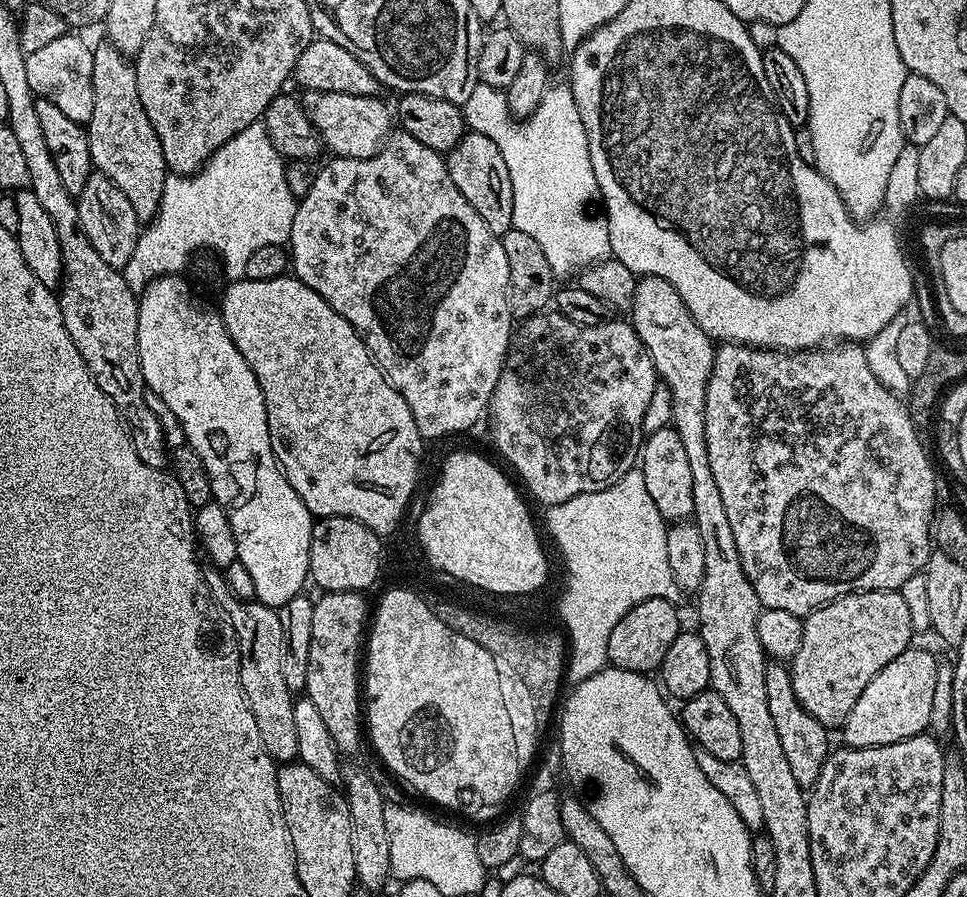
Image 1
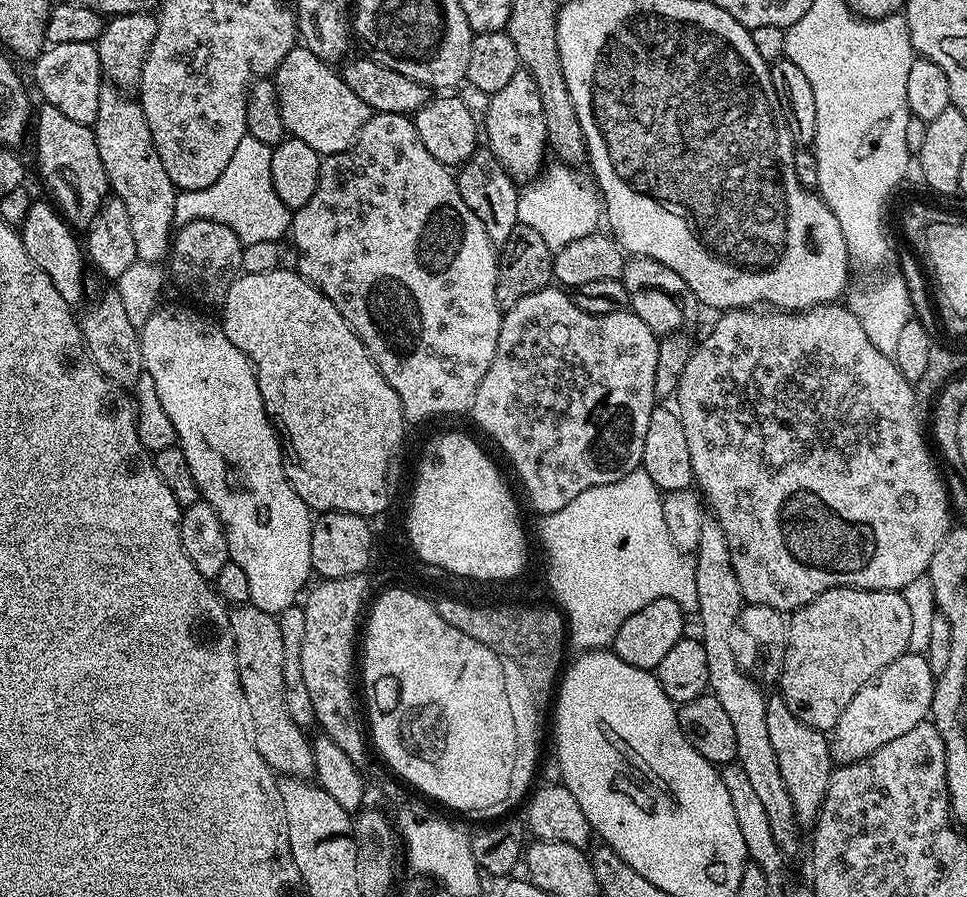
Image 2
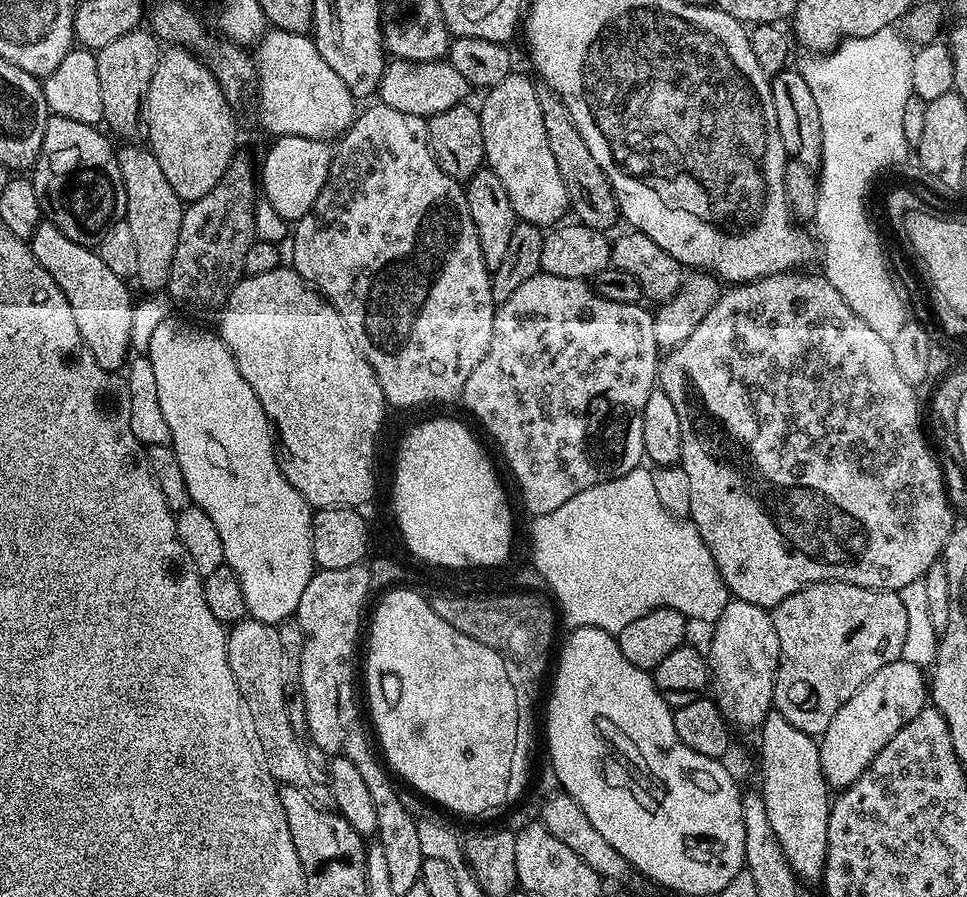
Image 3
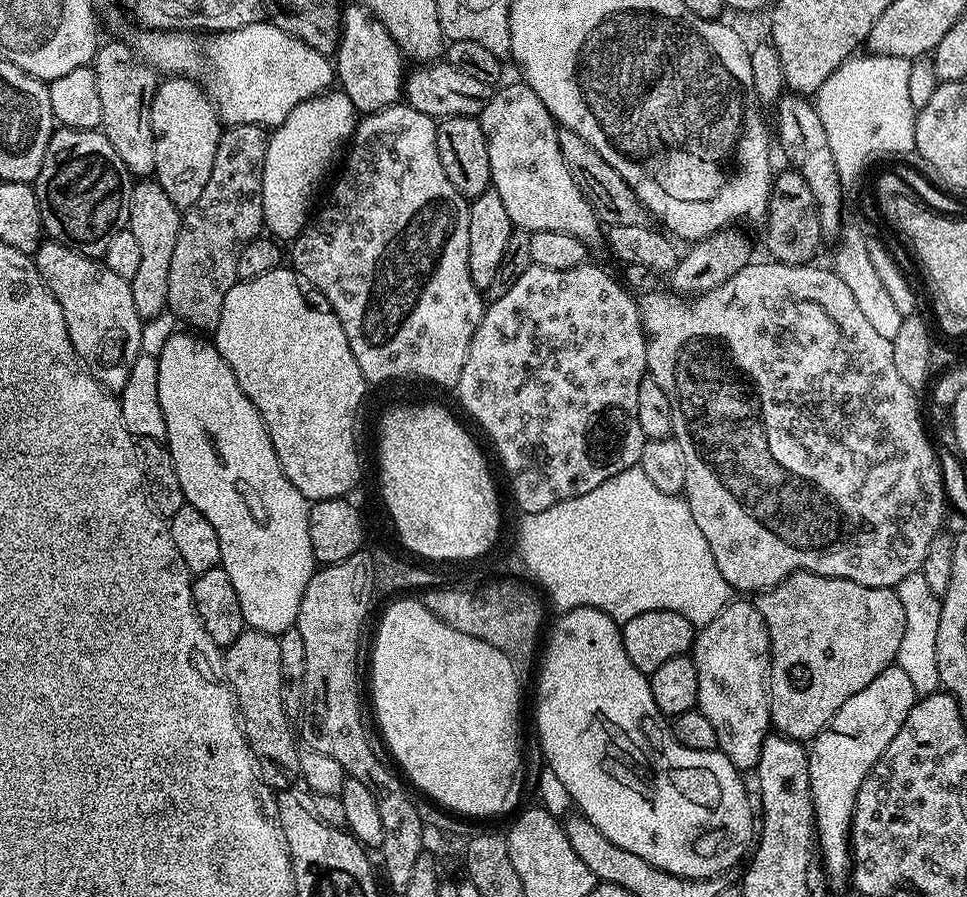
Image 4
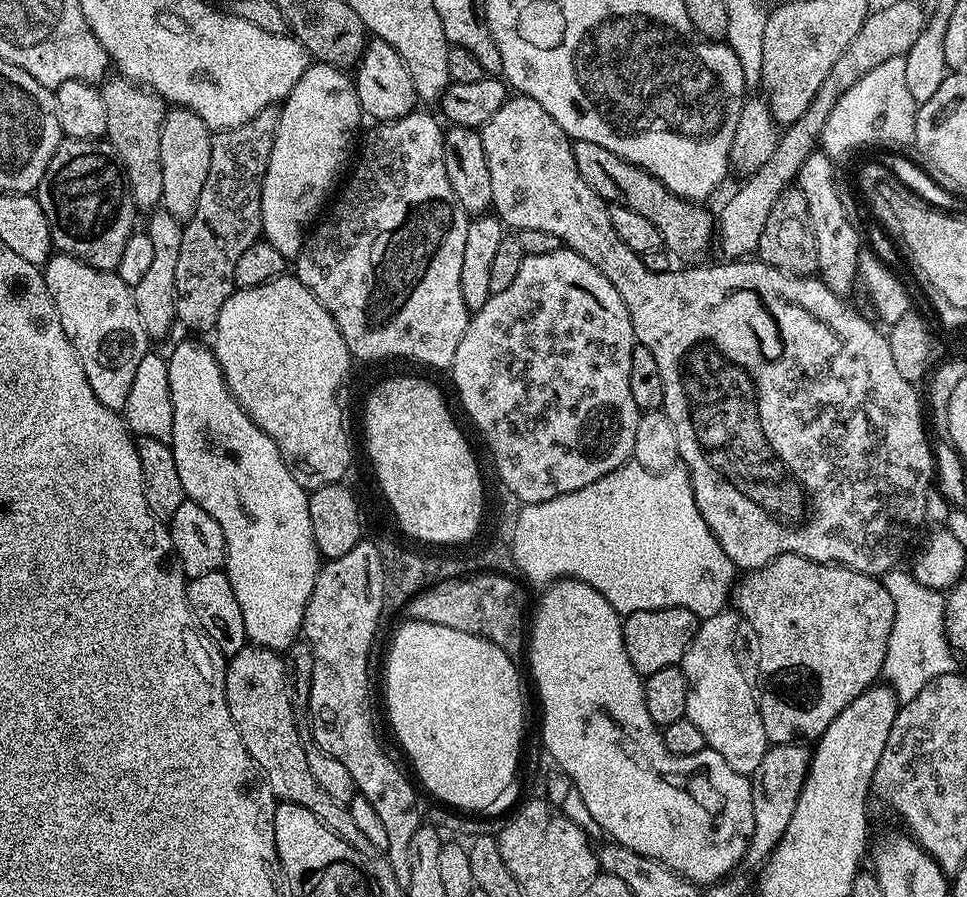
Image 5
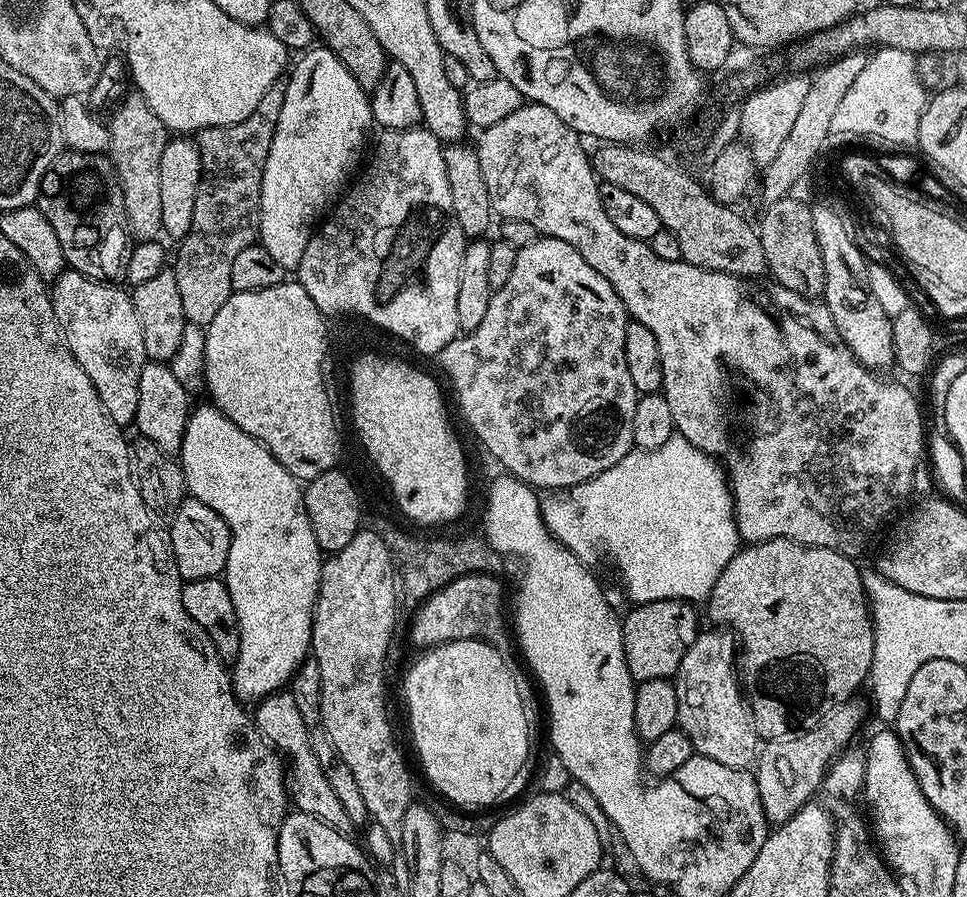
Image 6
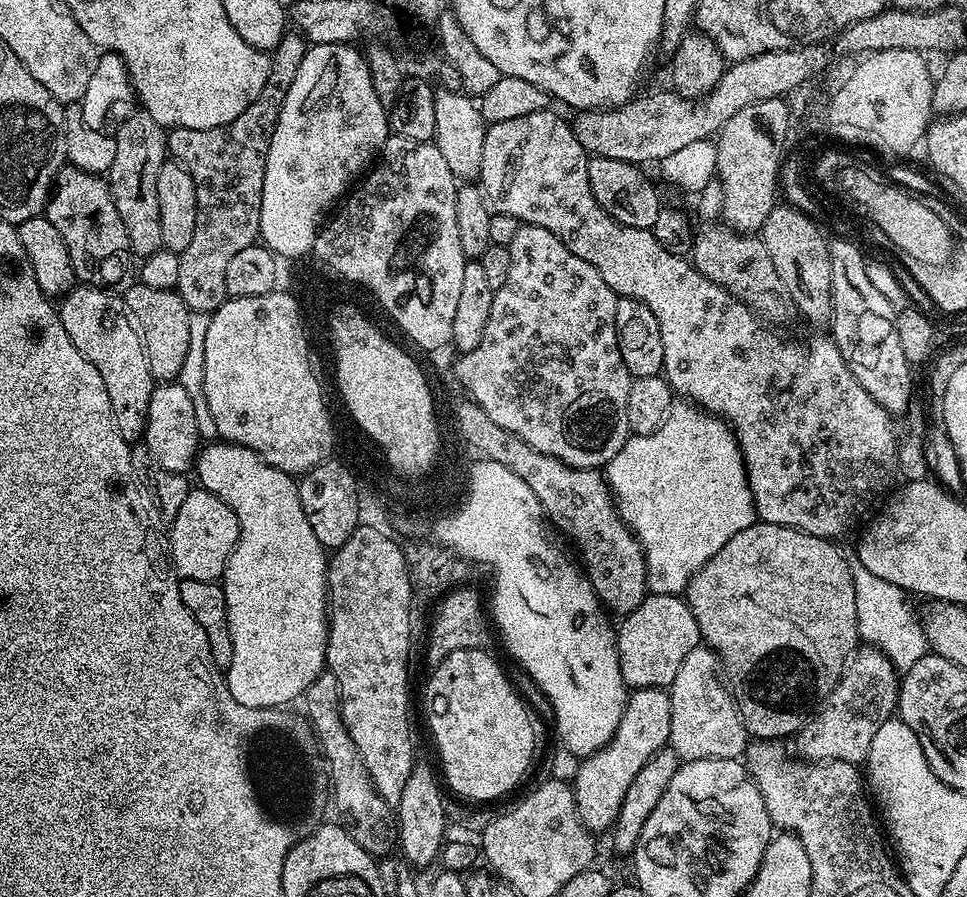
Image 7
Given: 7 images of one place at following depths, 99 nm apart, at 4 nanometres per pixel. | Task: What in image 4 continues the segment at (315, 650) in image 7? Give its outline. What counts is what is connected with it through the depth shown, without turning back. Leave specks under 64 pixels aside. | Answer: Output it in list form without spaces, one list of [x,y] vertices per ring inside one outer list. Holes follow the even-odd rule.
[[[191,331],[176,332],[158,351],[158,386],[159,398],[162,402],[162,414],[166,418],[166,434],[168,453],[170,458],[174,458],[174,471],[178,474],[178,482],[182,485],[182,494],[185,501],[194,510],[198,510],[214,526],[218,534],[220,543],[220,564],[230,574],[230,582],[234,585],[234,594],[238,594],[238,602],[242,606],[242,618],[245,625],[251,631],[265,632],[271,636],[279,637],[281,634],[289,631],[295,625],[298,618],[298,610],[302,606],[302,594],[310,582],[312,573],[316,571],[318,565],[312,547],[310,546],[310,522],[308,521],[308,510],[310,501],[286,478],[282,466],[278,462],[278,454],[274,454],[274,446],[270,442],[270,434],[258,414],[258,410],[242,394],[238,386],[238,378],[234,378],[234,370],[222,358],[222,354],[216,348],[211,339],[205,338],[200,334],[193,334]]]

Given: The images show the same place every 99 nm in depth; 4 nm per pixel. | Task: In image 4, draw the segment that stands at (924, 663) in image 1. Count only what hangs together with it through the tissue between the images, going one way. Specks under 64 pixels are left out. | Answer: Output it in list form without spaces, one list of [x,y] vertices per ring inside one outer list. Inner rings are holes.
[[[899,666],[882,670],[882,674],[878,674],[870,686],[865,686],[854,694],[854,698],[842,702],[838,714],[834,714],[834,718],[816,735],[807,749],[818,856],[823,871],[831,879],[832,876],[836,880],[843,876],[845,879],[854,860],[850,851],[850,837],[858,790],[862,790],[862,782],[866,782],[870,770],[878,758],[882,758],[886,746],[894,742],[894,734],[898,734],[902,722],[906,722],[906,714],[910,714],[917,699],[914,682],[910,682],[910,674],[906,674],[906,670]]]

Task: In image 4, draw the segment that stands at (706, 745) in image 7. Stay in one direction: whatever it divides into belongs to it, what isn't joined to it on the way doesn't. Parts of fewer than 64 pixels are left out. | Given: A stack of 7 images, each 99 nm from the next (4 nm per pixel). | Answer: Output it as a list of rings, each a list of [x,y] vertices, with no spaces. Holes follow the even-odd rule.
[[[736,599],[726,605],[714,622],[697,631],[690,655],[698,670],[696,708],[714,726],[716,748],[730,758],[737,770],[752,770],[760,761],[762,742],[770,735],[768,694],[765,681],[748,672],[748,627],[758,613],[749,601],[744,601],[747,599]]]

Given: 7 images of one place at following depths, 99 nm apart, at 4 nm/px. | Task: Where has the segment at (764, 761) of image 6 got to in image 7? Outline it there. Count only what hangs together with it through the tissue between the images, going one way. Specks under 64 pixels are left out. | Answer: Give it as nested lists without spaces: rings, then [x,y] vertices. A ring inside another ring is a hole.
[[[861,635],[852,650],[848,654],[848,660],[840,671],[840,677],[824,700],[824,705],[816,715],[797,731],[796,748],[801,755],[810,759],[832,758],[843,756],[846,760],[864,762],[870,754],[870,746],[876,737],[880,727],[898,716],[900,711],[900,699],[902,698],[902,682],[904,675],[901,668],[896,665],[896,657],[883,644],[883,641]]]

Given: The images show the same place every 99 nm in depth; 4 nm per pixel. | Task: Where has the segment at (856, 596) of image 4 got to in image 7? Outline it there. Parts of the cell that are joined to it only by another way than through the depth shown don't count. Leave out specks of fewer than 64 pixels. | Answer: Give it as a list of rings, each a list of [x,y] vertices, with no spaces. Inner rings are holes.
[[[758,519],[753,524],[747,524],[738,530],[734,530],[722,543],[716,545],[696,567],[693,567],[687,573],[687,576],[678,586],[678,599],[684,603],[684,609],[688,611],[690,618],[694,618],[694,622],[698,626],[701,645],[714,655],[715,661],[722,669],[726,680],[726,675],[728,675],[729,681],[727,680],[727,683],[730,688],[730,683],[732,683],[733,689],[731,688],[731,691],[734,696],[734,691],[736,691],[737,696],[735,696],[734,707],[740,713],[740,721],[748,732],[786,732],[799,729],[801,725],[811,720],[823,707],[824,700],[832,687],[835,686],[836,679],[840,677],[840,671],[848,660],[852,645],[858,639],[858,629],[854,618],[854,594],[852,593],[848,567],[846,562],[842,562],[842,554],[838,554],[838,550],[834,550],[831,539],[815,528],[788,526],[785,523]]]

